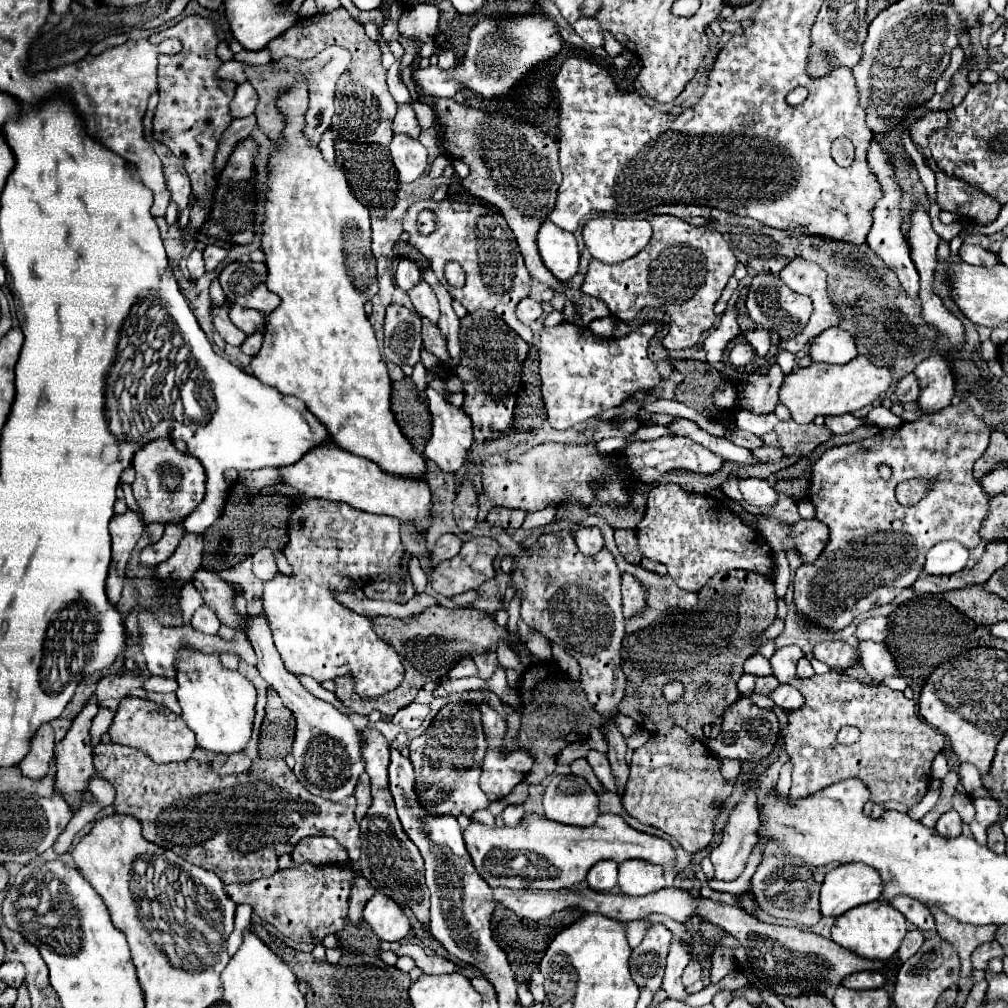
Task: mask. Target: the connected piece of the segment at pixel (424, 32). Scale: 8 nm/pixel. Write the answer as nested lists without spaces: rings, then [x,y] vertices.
[[[419,4],[403,12],[399,20],[401,34],[421,38],[423,42],[433,42],[437,28],[439,28],[439,10],[433,4]]]

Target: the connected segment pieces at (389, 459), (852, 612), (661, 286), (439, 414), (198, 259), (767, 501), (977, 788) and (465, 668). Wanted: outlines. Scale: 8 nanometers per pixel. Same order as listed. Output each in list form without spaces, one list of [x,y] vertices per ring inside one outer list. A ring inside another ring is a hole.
[[[299,82],[289,88],[289,92],[277,100],[277,106],[287,116],[287,128],[283,132],[285,142],[275,146],[277,152],[269,162],[271,178],[267,186],[267,218],[263,224],[261,250],[267,254],[267,288],[281,296],[281,306],[269,314],[273,328],[265,334],[259,354],[251,358],[251,372],[281,394],[303,400],[309,412],[329,430],[329,436],[339,448],[375,462],[391,476],[427,480],[425,458],[413,450],[391,412],[391,378],[381,360],[373,324],[363,310],[365,302],[379,290],[375,258],[371,252],[369,210],[349,190],[345,172],[339,166],[329,166],[323,160],[321,150],[309,146],[301,136],[307,108],[305,84]]]
[[[963,401],[955,406],[947,406],[941,412],[925,415],[916,421],[904,422],[899,428],[887,428],[871,438],[827,450],[813,466],[811,502],[817,510],[817,518],[829,526],[831,538],[817,562],[803,564],[795,572],[793,602],[797,610],[803,612],[811,622],[817,622],[829,630],[845,628],[861,612],[871,610],[879,604],[887,604],[903,588],[913,586],[925,564],[927,550],[937,542],[955,540],[969,550],[975,548],[981,542],[979,526],[987,514],[987,494],[983,492],[981,484],[971,476],[971,472],[973,462],[985,452],[989,444],[989,434],[991,432],[985,426],[985,422],[977,418],[969,405]],[[879,464],[891,466],[893,476],[889,480],[879,478],[877,474]],[[917,476],[937,478],[937,484],[915,506],[909,508],[901,506],[895,500],[895,486],[903,480]],[[895,532],[903,534],[897,536],[899,540],[903,538],[903,542],[891,542],[891,536],[895,536]]]
[[[671,214],[651,216],[649,222],[653,226],[653,236],[651,236],[649,244],[637,256],[633,256],[625,262],[619,262],[619,264],[603,264],[593,258],[589,262],[589,272],[587,272],[587,278],[581,286],[581,290],[585,294],[595,296],[601,302],[605,302],[607,308],[611,310],[611,314],[623,322],[631,322],[645,306],[661,310],[663,314],[669,316],[669,324],[667,324],[669,330],[667,330],[667,336],[661,340],[663,346],[673,348],[673,350],[675,348],[691,348],[697,344],[701,332],[715,326],[713,304],[719,300],[727,280],[733,276],[737,258],[735,258],[729,242],[723,238],[723,234],[713,228],[695,228]]]
[[[427,388],[427,398],[429,398],[429,410],[431,410],[431,418],[433,418],[433,434],[431,440],[427,442],[423,456],[431,462],[435,462],[443,472],[457,472],[467,456],[467,450],[473,444],[473,432],[471,432],[471,420],[467,418],[467,414],[461,408],[455,408],[451,404],[445,402],[445,398],[441,398],[441,394],[437,394],[433,388]]]
[[[193,250],[193,252],[187,256],[187,270],[189,270],[189,274],[191,274],[193,280],[204,275],[205,263],[201,250]]]
[[[755,478],[741,480],[739,490],[749,508],[765,510],[765,508],[773,508],[779,502],[777,492],[767,484],[767,480],[755,480]]]
[[[961,764],[959,778],[961,778],[961,784],[965,786],[965,790],[967,790],[967,794],[971,798],[991,798],[989,790],[985,790],[985,786],[981,782],[981,774],[979,774],[979,770],[975,766]]]
[[[465,658],[465,660],[461,660],[455,668],[451,668],[449,670],[449,680],[459,680],[459,678],[467,678],[467,676],[475,676],[477,674],[477,666],[473,664],[473,660],[469,660],[469,658]]]

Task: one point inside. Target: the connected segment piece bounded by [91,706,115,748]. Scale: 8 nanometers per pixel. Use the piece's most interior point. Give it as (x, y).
(103, 720)

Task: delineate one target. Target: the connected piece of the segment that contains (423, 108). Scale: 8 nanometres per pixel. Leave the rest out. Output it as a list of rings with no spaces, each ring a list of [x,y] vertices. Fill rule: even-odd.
[[[421,101],[413,103],[412,106],[421,128],[427,129],[431,127],[436,121],[436,115],[432,107]]]

